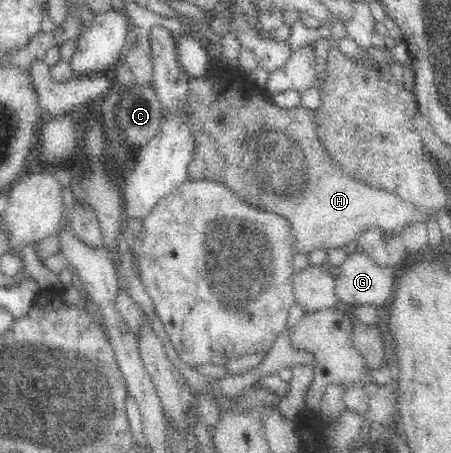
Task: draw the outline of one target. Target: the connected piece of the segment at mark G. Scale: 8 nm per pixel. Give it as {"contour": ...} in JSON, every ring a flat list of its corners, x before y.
{"contour":[[353,253,336,260,339,274,335,277,335,297,346,310,357,305,373,305,389,302,395,286,397,274,394,267,377,266,366,254]]}

